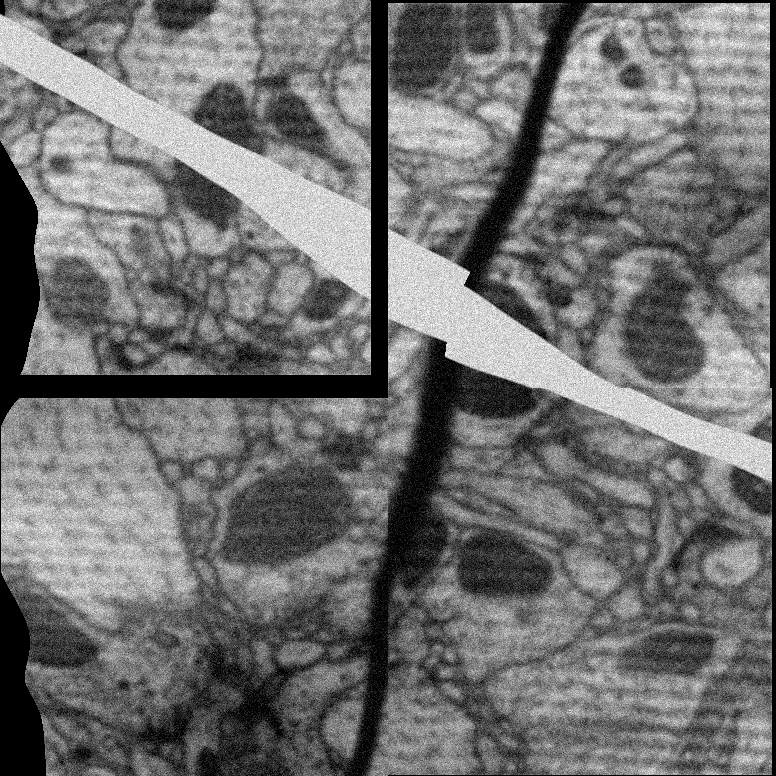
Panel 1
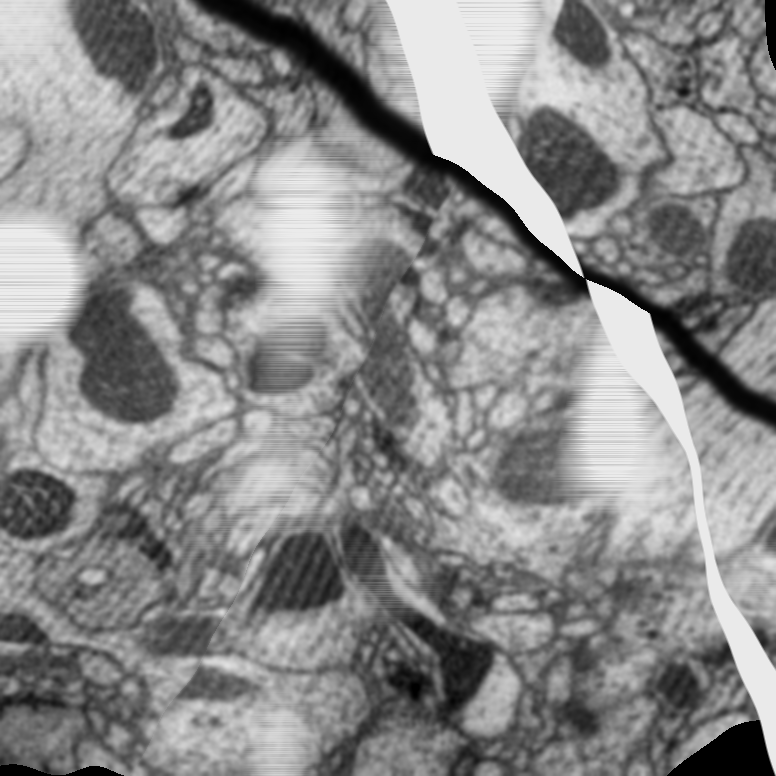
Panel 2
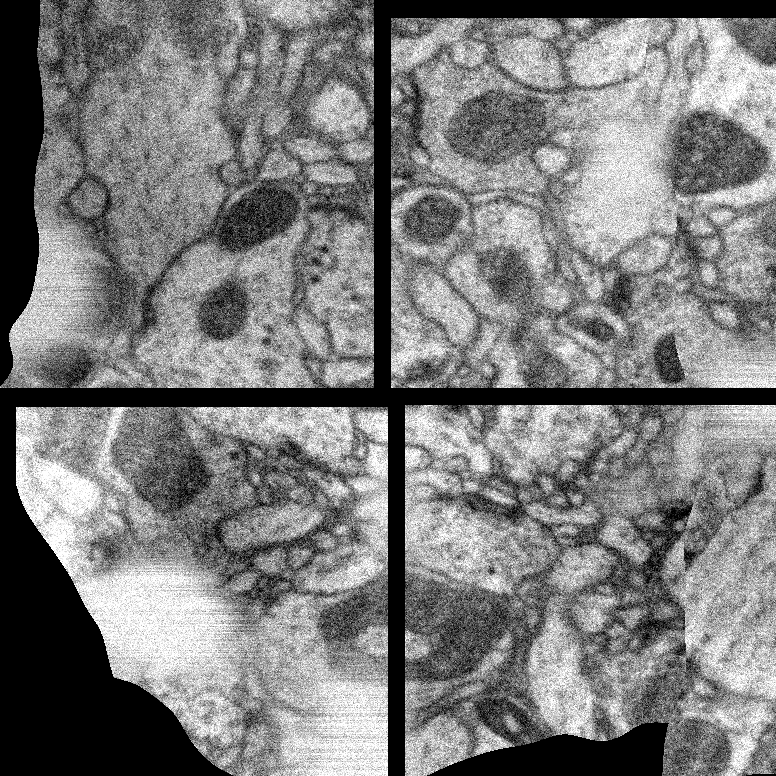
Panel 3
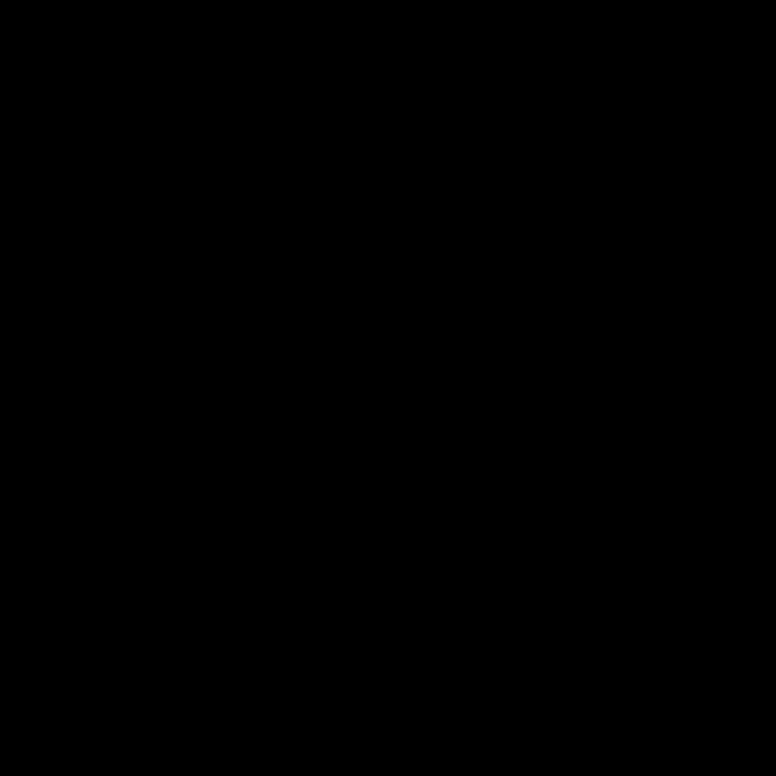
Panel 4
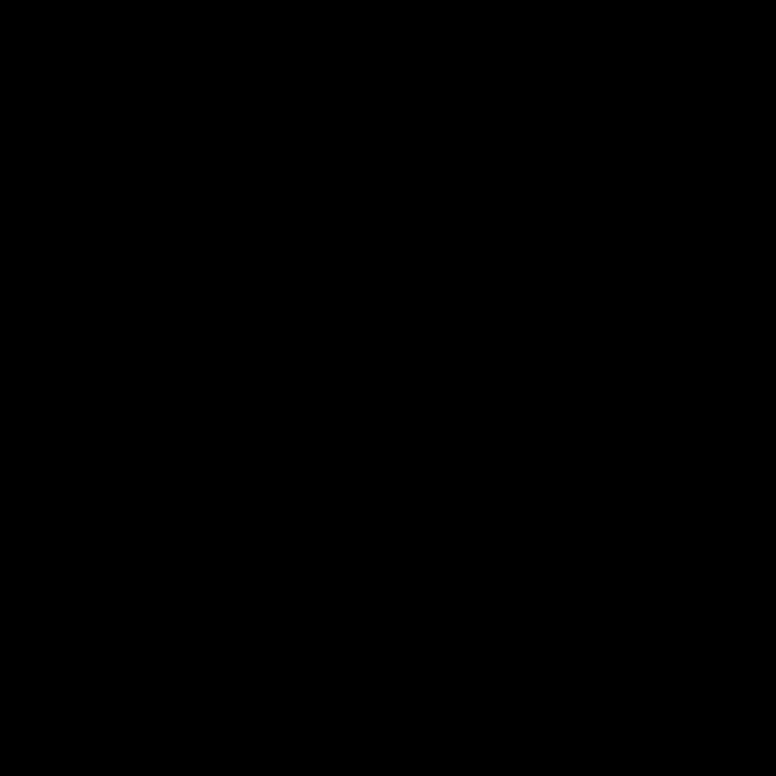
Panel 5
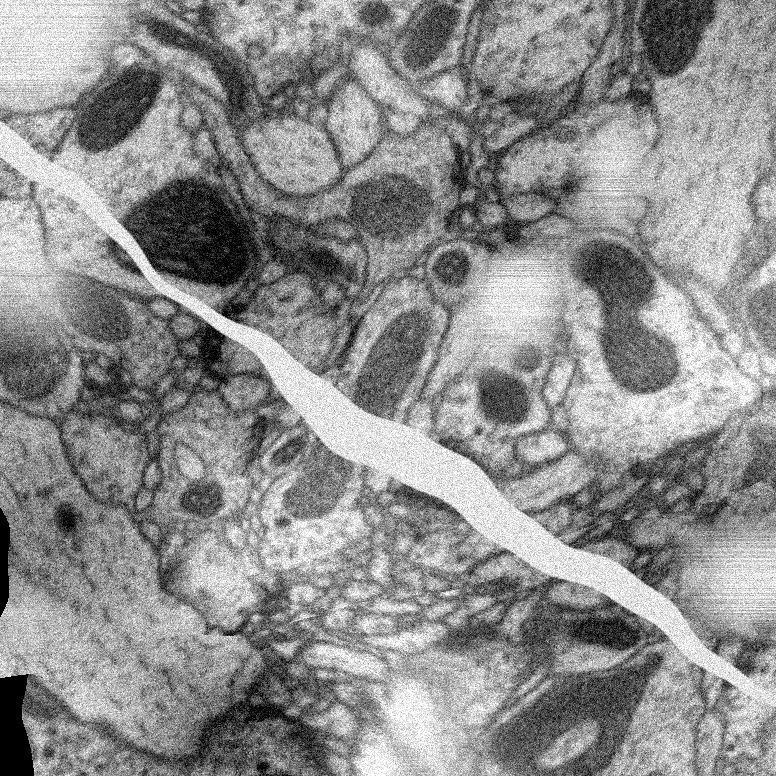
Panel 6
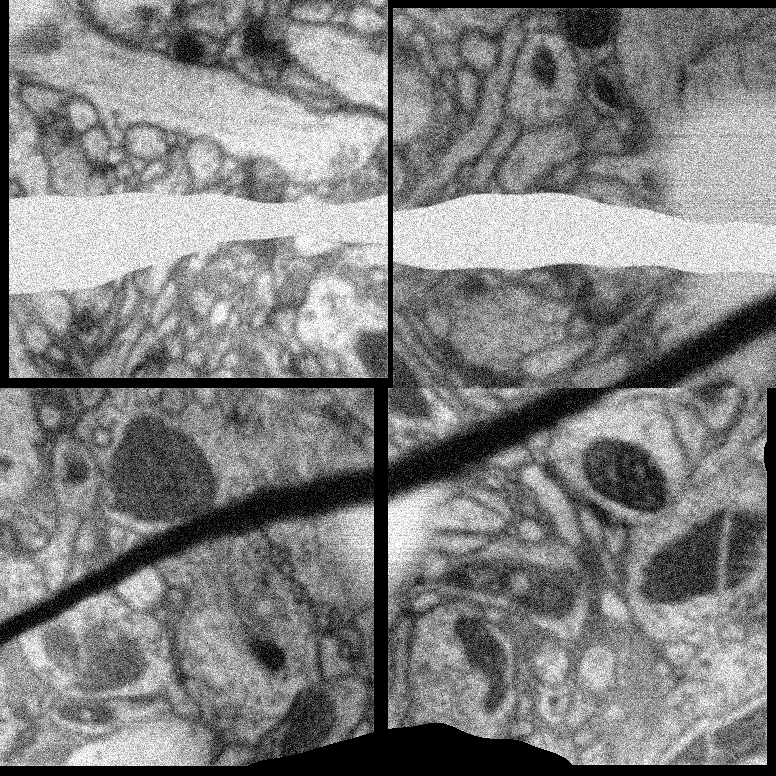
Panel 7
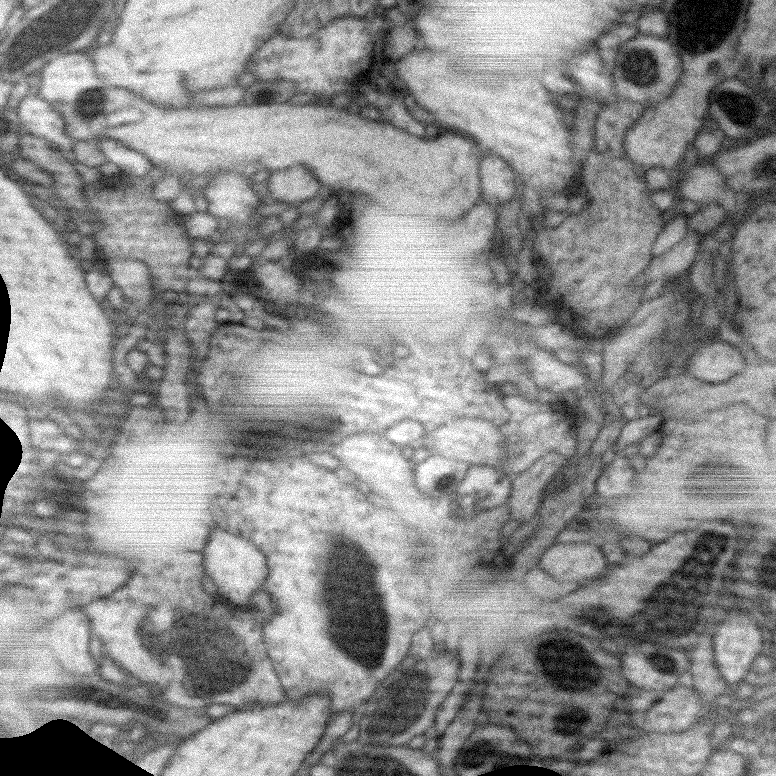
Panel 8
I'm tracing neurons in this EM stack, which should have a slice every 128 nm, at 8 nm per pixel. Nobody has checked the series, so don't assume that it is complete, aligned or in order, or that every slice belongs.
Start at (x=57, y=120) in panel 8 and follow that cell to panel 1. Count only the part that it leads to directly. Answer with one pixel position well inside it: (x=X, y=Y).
(x=23, y=151)

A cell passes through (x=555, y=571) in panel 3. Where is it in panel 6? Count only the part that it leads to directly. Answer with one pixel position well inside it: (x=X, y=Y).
(x=325, y=655)

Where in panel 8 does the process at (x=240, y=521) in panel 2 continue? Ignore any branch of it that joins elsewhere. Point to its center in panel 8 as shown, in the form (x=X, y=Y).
(x=580, y=564)

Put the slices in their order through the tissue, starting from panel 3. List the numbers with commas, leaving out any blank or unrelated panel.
3, 6, 2, 1, 7, 8

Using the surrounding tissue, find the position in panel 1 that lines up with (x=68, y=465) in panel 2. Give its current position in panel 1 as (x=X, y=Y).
(x=752, y=406)

